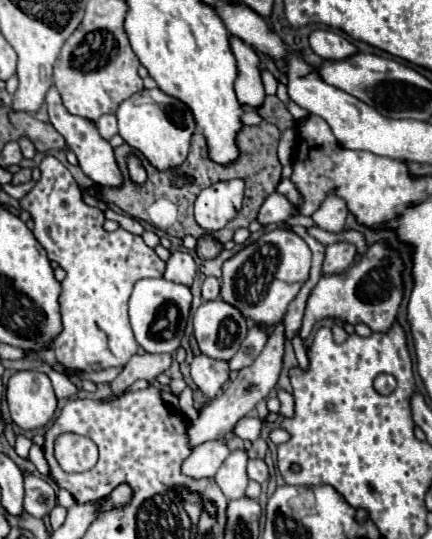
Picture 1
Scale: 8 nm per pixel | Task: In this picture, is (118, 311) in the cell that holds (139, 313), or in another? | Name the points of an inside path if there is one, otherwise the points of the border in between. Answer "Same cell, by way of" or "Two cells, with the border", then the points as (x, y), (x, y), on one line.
Two cells, with the border (163, 277), (144, 278), (136, 282), (129, 299), (129, 321), (136, 342), (143, 353), (170, 353), (174, 355)

